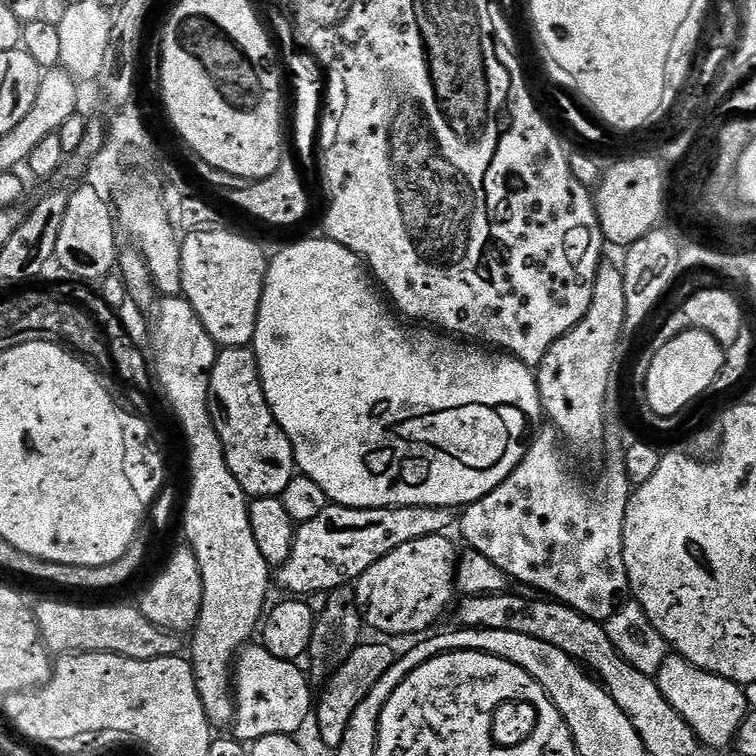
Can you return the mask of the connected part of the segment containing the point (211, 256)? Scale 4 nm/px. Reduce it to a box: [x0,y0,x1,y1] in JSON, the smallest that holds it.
[181,230,270,348]

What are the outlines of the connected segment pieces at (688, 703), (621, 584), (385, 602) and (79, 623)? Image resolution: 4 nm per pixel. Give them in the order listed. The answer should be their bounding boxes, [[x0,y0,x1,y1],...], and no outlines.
[[655,654,750,750],[458,430,630,622],[355,535,458,636],[34,600,181,660]]

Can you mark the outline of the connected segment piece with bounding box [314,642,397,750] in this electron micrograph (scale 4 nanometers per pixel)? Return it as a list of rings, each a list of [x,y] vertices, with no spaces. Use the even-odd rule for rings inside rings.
[[[362,642],[353,650],[350,658],[346,658],[346,662],[342,662],[342,666],[338,666],[336,673],[323,681],[321,688],[324,689],[318,692],[314,700],[314,724],[316,720],[320,740],[329,750],[340,747],[342,738],[346,735],[346,726],[350,726],[350,718],[354,714],[354,710],[358,710],[362,698],[366,698],[366,694],[370,694],[370,690],[374,690],[374,682],[378,682],[378,678],[382,678],[382,674],[386,674],[386,670],[390,670],[396,657],[397,653],[392,652],[392,648],[388,644]]]

